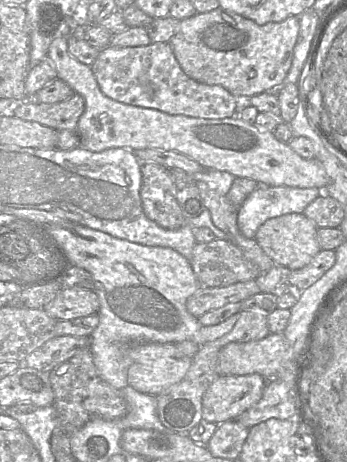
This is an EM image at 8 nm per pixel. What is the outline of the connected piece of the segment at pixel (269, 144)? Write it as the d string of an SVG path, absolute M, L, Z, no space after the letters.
M58 37L51 42L47 58L54 64L57 78L67 83L85 100L85 110L80 116L76 128L79 146L84 149L92 152L101 152L110 148L125 148L132 151L141 149L173 150L197 161L204 169L226 171L235 177L253 179L260 185L316 187L323 190L329 183L329 176L318 159L301 157L292 150L289 144L277 140L273 132L261 131L256 125L244 121L238 115L223 119L170 115L157 109L128 105L107 97L101 91L91 66L81 63L70 55L67 37Z

